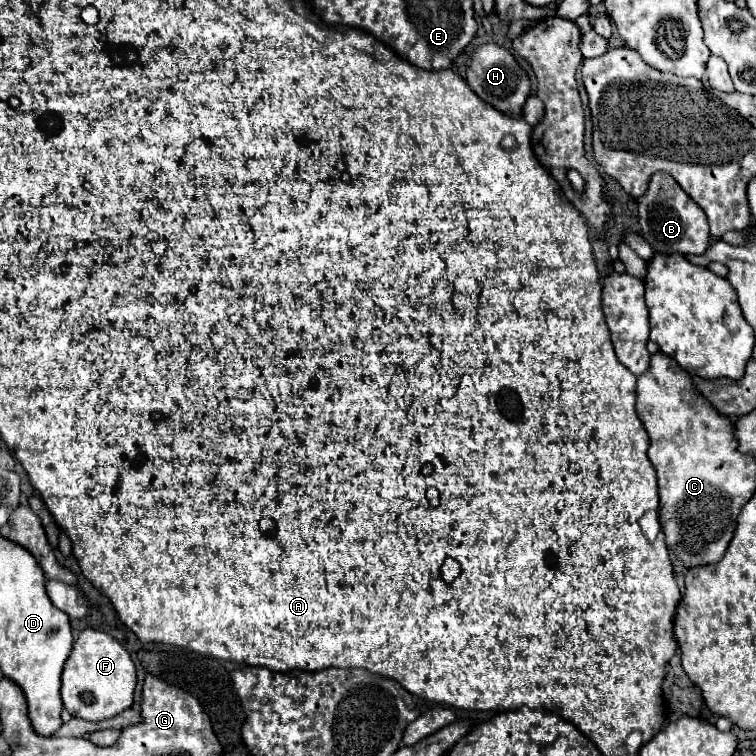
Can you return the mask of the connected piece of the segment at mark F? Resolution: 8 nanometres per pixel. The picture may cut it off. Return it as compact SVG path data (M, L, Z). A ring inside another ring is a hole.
M85 628L73 644L73 652L65 662L61 682L65 710L75 718L99 722L115 718L123 710L131 708L137 686L137 672L129 652L113 636Z

